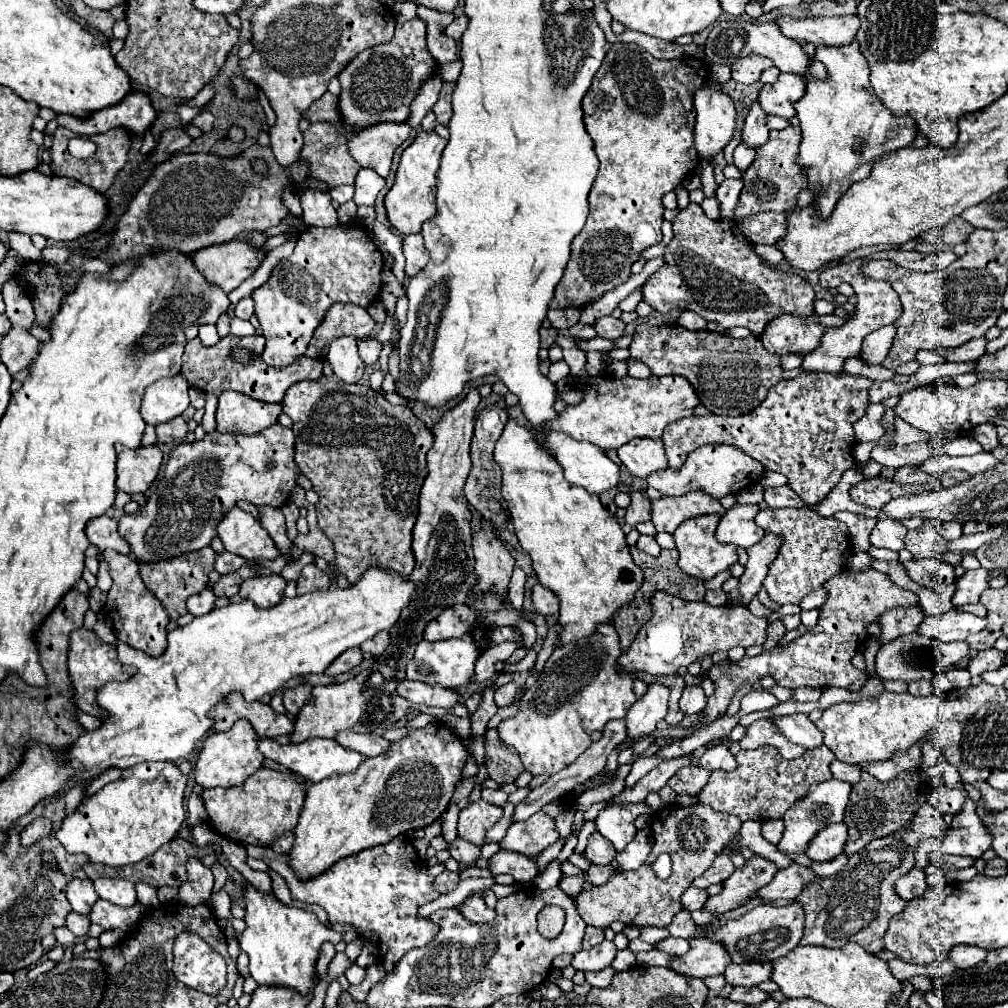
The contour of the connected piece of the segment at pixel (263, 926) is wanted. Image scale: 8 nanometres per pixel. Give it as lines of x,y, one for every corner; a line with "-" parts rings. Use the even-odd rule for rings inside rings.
244,883
242,897
244,897
244,903
246,903
246,907
244,907
244,911
246,911
246,915
244,915
246,929
238,937
238,943
240,943
240,949
244,953
248,953
248,957
250,957
250,975
252,975
252,979
258,985
286,985
286,987
296,989
302,995
310,993
310,989
314,985
312,973
316,971
316,959
318,959
320,945
324,941
340,941
342,939
342,933
332,931
332,929
326,929
316,919
314,913
304,911
304,909
296,909
296,907
288,907
280,899
276,899
274,895
268,895
268,893
258,891
252,883

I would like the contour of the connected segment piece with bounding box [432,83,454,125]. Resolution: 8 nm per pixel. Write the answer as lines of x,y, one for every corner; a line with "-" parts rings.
444,83
442,85
442,91
440,91
440,99
436,101
436,105
432,107
432,111
436,113
436,119
438,123
448,123
450,117
452,117
452,105
450,105
450,95
452,95
452,89
454,89
454,83

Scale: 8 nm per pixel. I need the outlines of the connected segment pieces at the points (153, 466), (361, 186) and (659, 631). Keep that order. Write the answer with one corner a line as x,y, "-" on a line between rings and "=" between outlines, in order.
116,443
114,449
116,449
116,455
118,455
118,461
116,461
116,473
118,473
116,487
120,491
124,491
124,493
144,493
152,485
156,475
158,475
158,469
160,469
160,463
162,463
160,447
150,445
150,447
128,449
128,447
=
360,169
354,179
356,193
354,193
352,201
356,205
374,205
374,201
384,185
386,183
382,177
378,177
378,173
374,173
372,169
=
656,591
652,595
652,619
648,625
640,629
630,649
624,651
618,659
620,669
626,673
646,671
650,675
670,675
676,673
678,667
688,667
696,659
704,659
708,653
716,653
720,649
728,651
736,645
764,645
768,619
754,617
744,605
720,605
712,607
706,601
684,601
664,591

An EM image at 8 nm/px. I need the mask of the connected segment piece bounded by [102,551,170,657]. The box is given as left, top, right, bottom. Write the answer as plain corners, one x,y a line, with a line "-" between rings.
104,551
102,555
108,561
110,575
114,579
114,585
108,591
104,605
104,613
112,619
114,635
118,637
118,641
130,645
132,649
140,649
152,657
160,657
166,649
166,625
170,621
166,609
142,583
142,577
138,573
138,563
134,559
120,555
116,551

